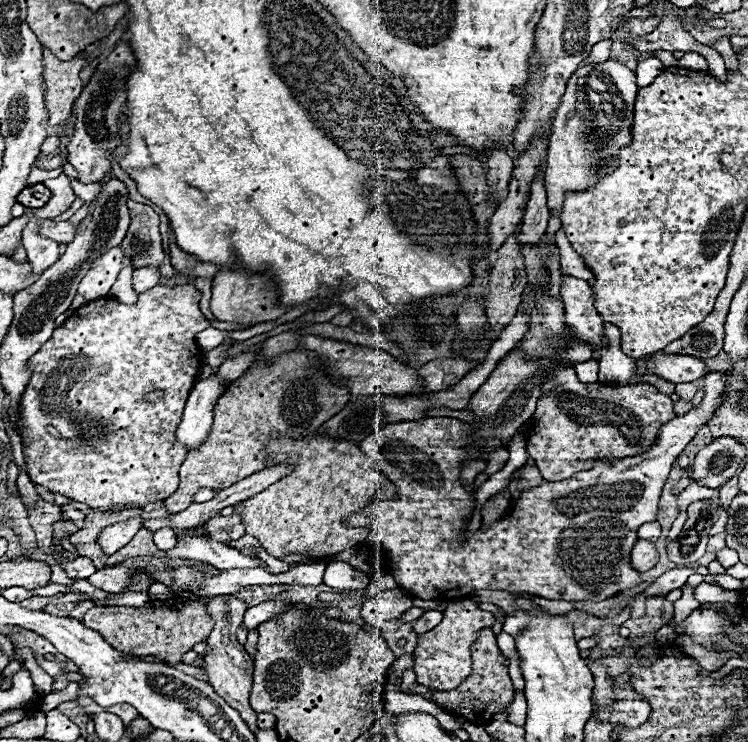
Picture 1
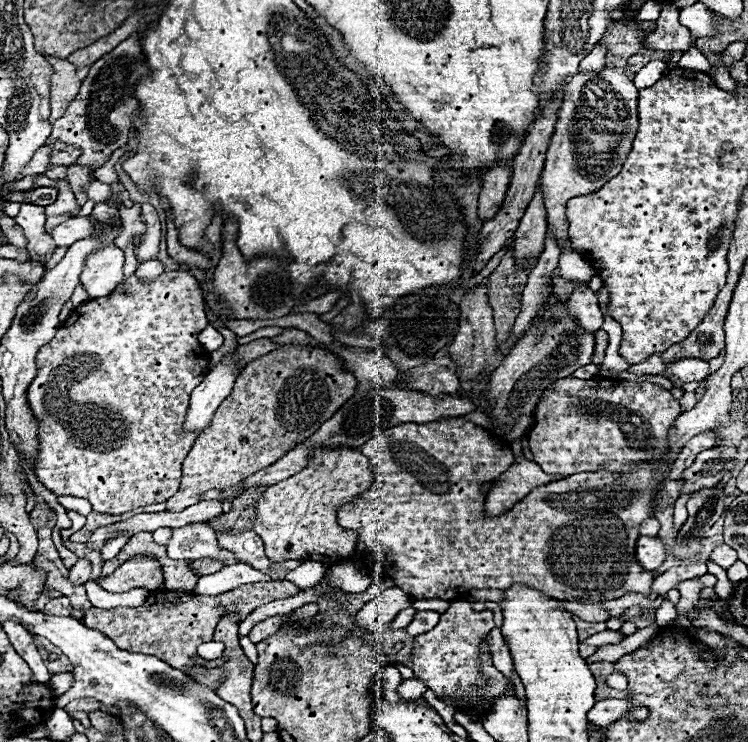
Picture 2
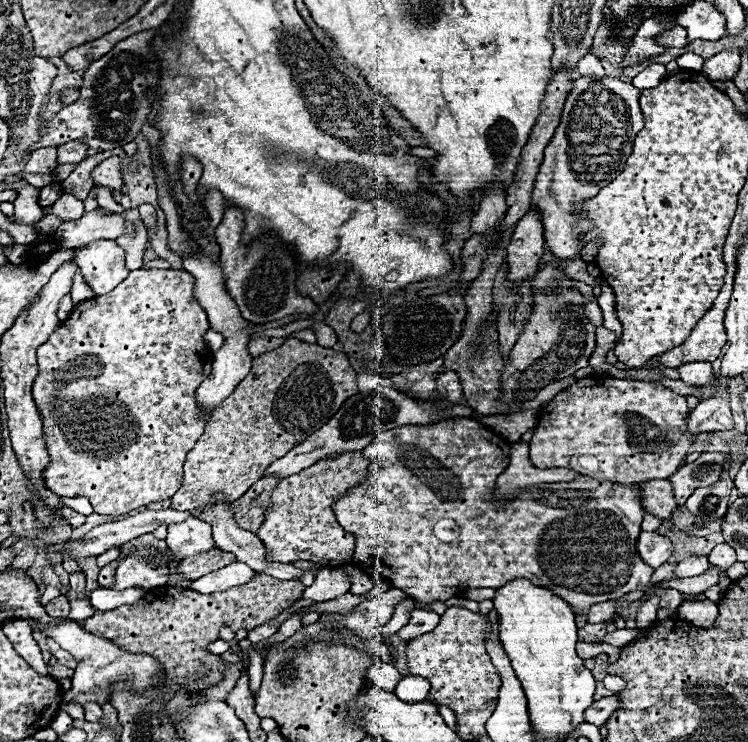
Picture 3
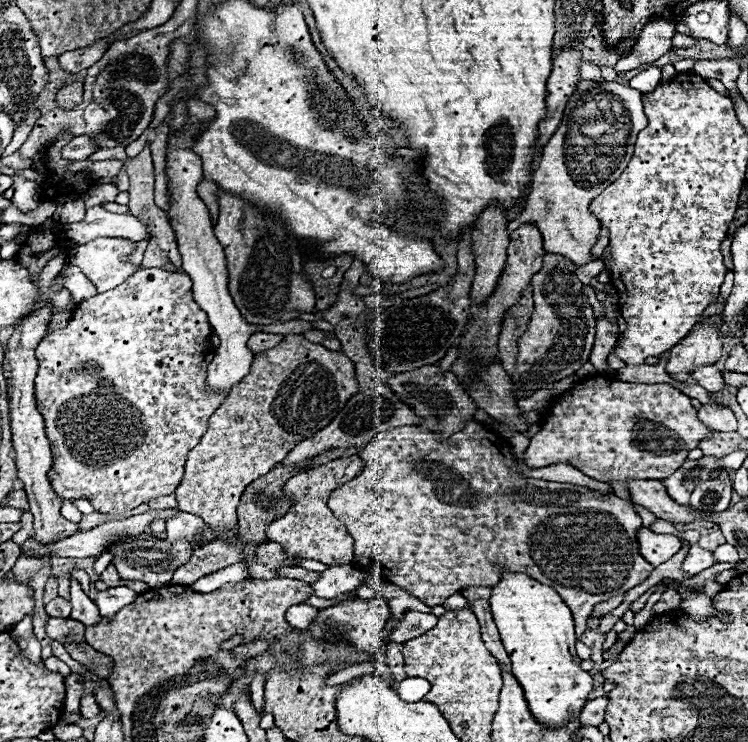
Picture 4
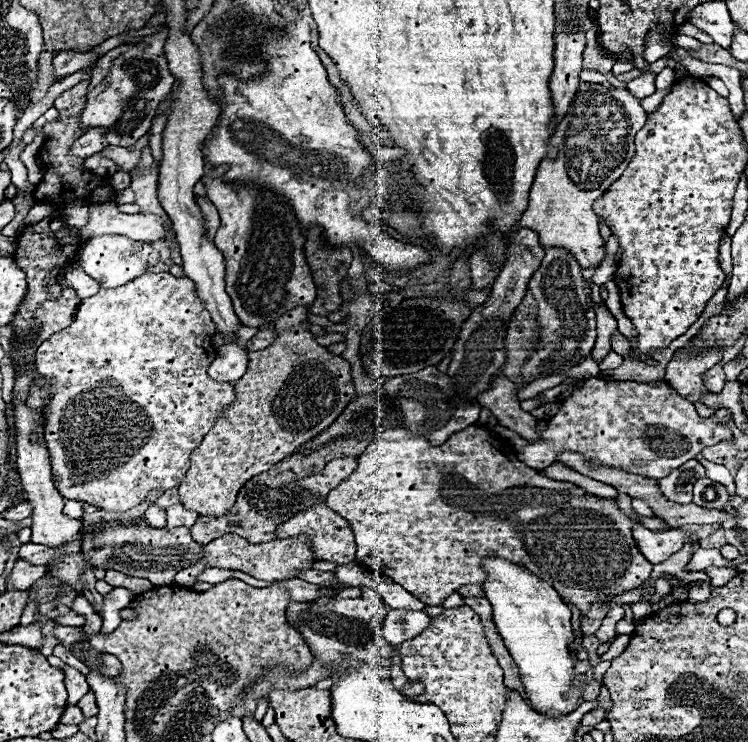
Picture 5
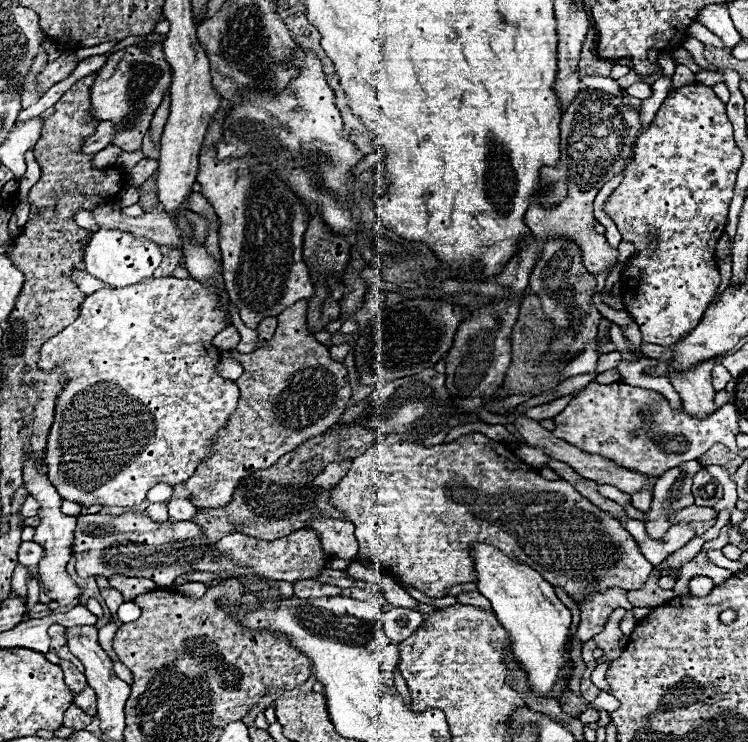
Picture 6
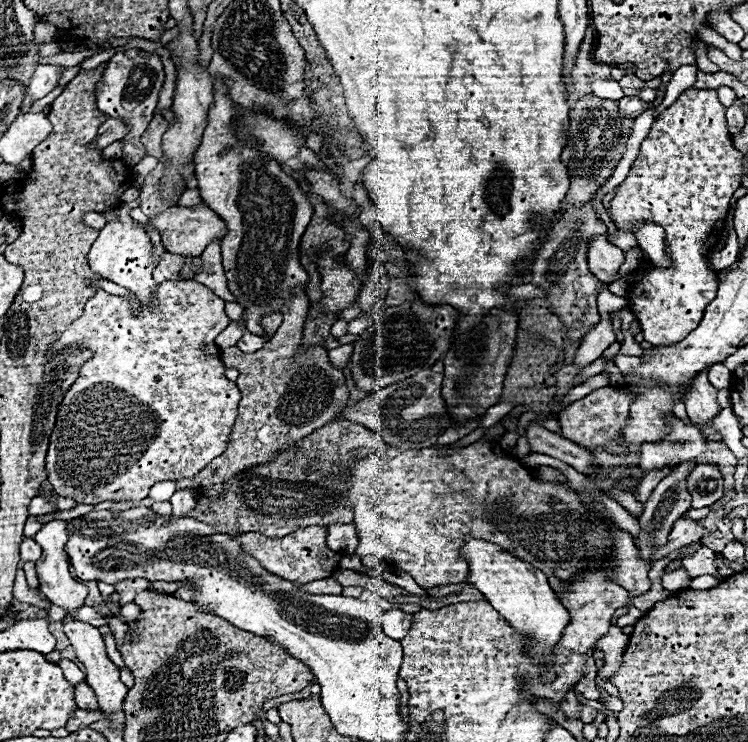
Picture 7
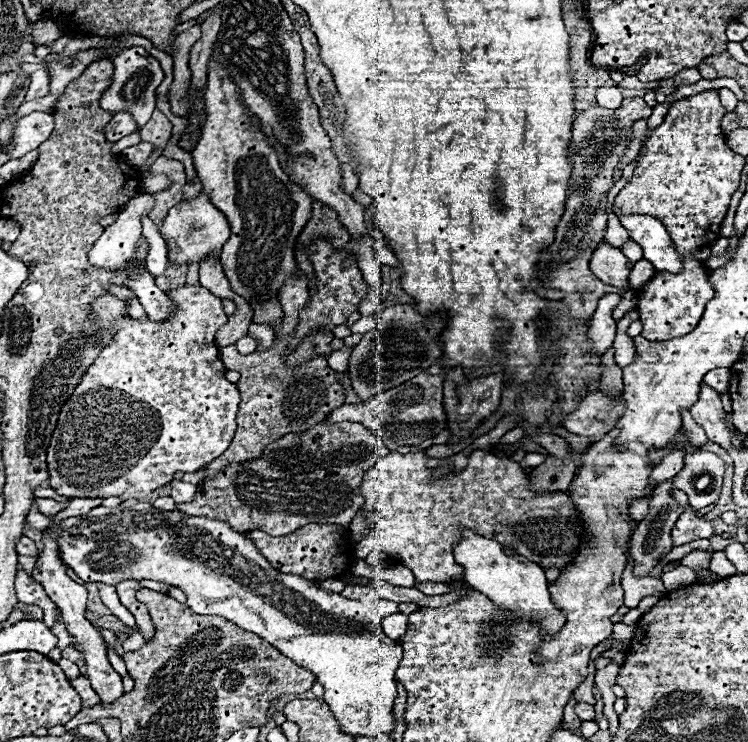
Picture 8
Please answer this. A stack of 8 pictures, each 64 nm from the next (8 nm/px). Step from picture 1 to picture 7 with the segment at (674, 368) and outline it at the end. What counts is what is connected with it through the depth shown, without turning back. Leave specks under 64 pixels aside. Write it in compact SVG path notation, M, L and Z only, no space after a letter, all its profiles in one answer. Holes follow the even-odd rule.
M714 364L708 371L709 382L716 388L728 388L732 380L732 372L724 364Z

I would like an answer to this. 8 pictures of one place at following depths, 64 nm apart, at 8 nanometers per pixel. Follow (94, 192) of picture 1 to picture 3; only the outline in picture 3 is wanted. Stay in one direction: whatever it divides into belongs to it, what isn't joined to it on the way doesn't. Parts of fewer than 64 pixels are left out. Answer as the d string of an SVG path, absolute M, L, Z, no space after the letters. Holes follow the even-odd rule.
M96 185L93 190L96 194L96 200L99 207L102 207L112 213L121 213L125 210L124 207L119 205L119 203L113 199L109 187Z

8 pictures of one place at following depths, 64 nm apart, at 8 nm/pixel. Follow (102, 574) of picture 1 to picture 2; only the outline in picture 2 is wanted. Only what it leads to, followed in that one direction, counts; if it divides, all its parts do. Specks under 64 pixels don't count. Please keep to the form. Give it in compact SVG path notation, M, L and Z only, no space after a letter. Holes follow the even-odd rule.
M134 556L124 562L112 574L98 577L96 582L105 590L114 593L128 592L132 588L156 590L162 586L162 566L152 556Z

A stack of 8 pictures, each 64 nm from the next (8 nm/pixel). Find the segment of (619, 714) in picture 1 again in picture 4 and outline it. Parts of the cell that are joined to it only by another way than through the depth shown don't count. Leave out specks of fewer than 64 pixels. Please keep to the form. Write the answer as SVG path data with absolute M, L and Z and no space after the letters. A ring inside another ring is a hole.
M596 698L590 700L584 710L580 712L580 722L584 726L600 726L604 722L604 714L606 714L606 706L608 706L608 698Z

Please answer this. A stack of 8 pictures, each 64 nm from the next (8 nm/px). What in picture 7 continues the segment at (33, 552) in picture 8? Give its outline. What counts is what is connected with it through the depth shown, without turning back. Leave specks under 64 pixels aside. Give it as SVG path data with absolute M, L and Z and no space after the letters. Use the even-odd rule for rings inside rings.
M32 538L22 540L22 562L36 562L40 558L40 546Z

